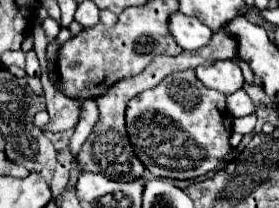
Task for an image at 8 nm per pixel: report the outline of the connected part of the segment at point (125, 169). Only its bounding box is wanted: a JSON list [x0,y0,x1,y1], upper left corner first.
[76,31,236,181]

